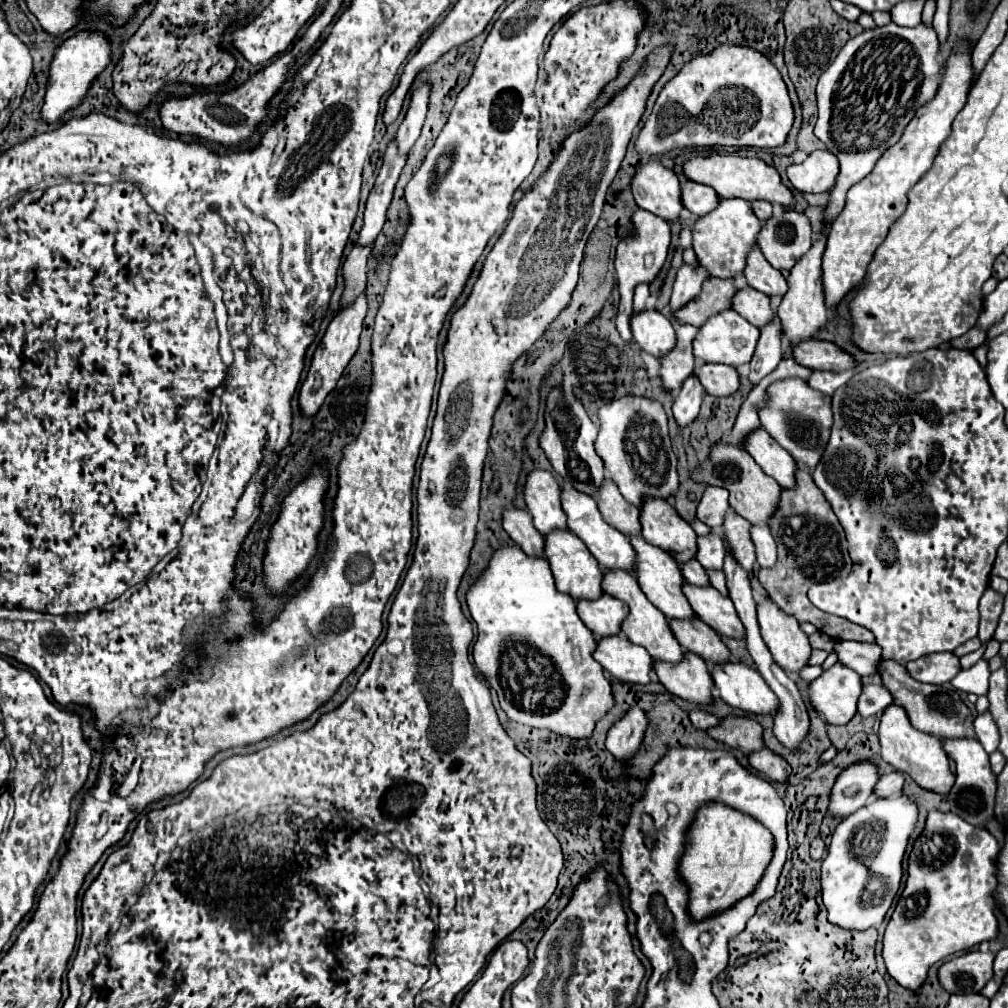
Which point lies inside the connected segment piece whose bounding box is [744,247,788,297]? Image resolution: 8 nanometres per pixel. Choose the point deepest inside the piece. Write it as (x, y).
(761, 275)

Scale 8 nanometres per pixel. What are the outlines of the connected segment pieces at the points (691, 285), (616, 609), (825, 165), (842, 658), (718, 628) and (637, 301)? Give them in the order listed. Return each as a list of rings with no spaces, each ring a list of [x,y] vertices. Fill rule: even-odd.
[[[682,263],[678,273],[676,273],[676,281],[674,281],[674,291],[672,291],[672,299],[670,299],[670,313],[676,311],[676,307],[682,307],[684,303],[688,303],[688,299],[694,299],[700,293],[700,287],[704,283],[704,279],[708,279],[710,273],[706,267],[702,267],[700,263]]]
[[[602,593],[592,601],[576,601],[576,613],[594,635],[604,637],[620,633],[620,623],[628,615],[628,605],[608,593]]]
[[[812,151],[800,165],[790,165],[786,175],[800,193],[826,193],[836,183],[838,163],[830,151]]]
[[[836,641],[834,653],[844,667],[854,669],[860,677],[878,675],[880,647],[876,643],[856,643],[856,641]]]
[[[690,583],[682,585],[682,593],[686,595],[696,617],[700,617],[716,633],[734,639],[744,639],[744,627],[740,627],[740,619],[736,619],[736,609],[732,607],[732,601],[728,597],[720,595],[710,585],[698,587]]]
[[[640,283],[634,289],[634,311],[642,311],[646,307],[646,299],[648,299],[648,285]]]

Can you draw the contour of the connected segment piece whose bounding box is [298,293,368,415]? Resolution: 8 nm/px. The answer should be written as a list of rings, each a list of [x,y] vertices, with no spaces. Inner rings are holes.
[[[360,293],[348,307],[344,307],[334,319],[332,323],[328,325],[326,329],[326,335],[322,339],[322,343],[318,345],[316,353],[314,353],[314,359],[312,359],[312,365],[310,365],[310,371],[308,371],[308,377],[306,381],[302,383],[300,387],[300,407],[302,407],[302,413],[304,415],[312,415],[312,411],[318,411],[320,409],[320,403],[324,403],[326,395],[336,387],[340,375],[344,373],[346,365],[350,363],[350,359],[354,357],[356,349],[358,349],[358,337],[362,333],[362,323],[364,323],[364,317],[366,317],[366,311],[368,311],[368,301],[366,301],[366,293]]]

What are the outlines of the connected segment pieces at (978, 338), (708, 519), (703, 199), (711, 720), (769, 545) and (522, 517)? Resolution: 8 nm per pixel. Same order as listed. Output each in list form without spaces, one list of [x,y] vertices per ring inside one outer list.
[[[973,327],[968,333],[964,333],[960,339],[954,339],[952,347],[956,347],[956,349],[976,349],[986,341],[986,337],[986,331]]]
[[[706,487],[704,497],[698,503],[696,517],[708,527],[720,527],[728,511],[728,491],[722,487]]]
[[[680,183],[680,199],[682,205],[692,211],[694,215],[706,215],[708,211],[712,211],[716,207],[716,203],[720,201],[720,197],[712,191],[712,187],[700,185],[700,183]]]
[[[700,709],[690,711],[688,717],[690,717],[690,721],[692,721],[698,729],[704,729],[704,731],[706,731],[708,727],[714,727],[714,725],[718,723],[718,717],[716,717],[716,715],[712,715],[712,713],[708,713],[708,711],[700,711]]]
[[[752,525],[750,539],[756,547],[756,561],[760,567],[772,567],[776,563],[776,543],[766,525]]]
[[[506,509],[502,517],[502,527],[510,535],[510,539],[532,557],[544,557],[544,539],[532,527],[532,517],[522,509]]]

